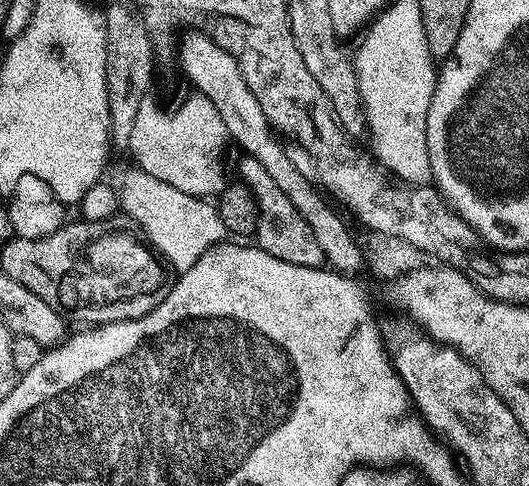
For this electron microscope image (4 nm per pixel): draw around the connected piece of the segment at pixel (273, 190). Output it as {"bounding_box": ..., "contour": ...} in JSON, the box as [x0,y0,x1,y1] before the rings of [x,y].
{"bounding_box":[239,155,325,268],"contour":[[[241,155],[239,183],[245,184],[256,199],[258,206],[258,226],[254,233],[255,243],[262,250],[274,254],[274,258],[282,258],[282,262],[290,262],[294,266],[306,266],[307,268],[318,268],[325,263],[322,254],[322,246],[318,246],[318,241],[314,239],[314,230],[306,226],[306,218],[294,210],[290,198],[278,190],[278,185],[272,181],[270,174],[266,174],[259,162],[254,162],[254,158]]]}

